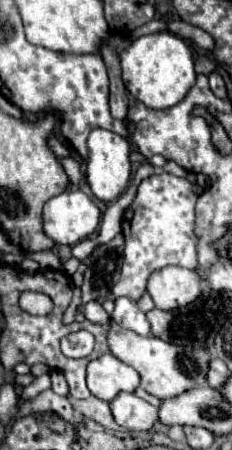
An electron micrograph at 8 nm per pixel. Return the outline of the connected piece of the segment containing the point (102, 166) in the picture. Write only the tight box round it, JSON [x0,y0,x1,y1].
[85,130,131,200]

